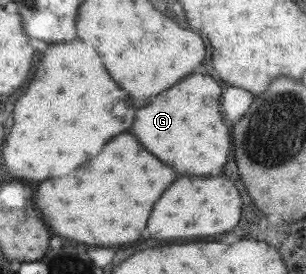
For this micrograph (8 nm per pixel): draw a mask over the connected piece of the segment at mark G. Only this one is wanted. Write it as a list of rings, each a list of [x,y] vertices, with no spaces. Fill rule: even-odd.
[[[193,73],[177,81],[177,85],[171,89],[149,99],[149,103],[137,111],[131,133],[149,153],[153,153],[175,173],[198,177],[209,175],[225,165],[225,153],[229,155],[231,149],[229,131],[223,125],[219,113],[219,91],[219,85],[209,75]]]

